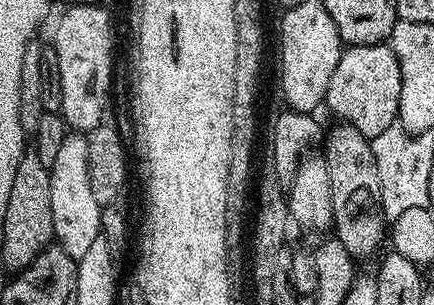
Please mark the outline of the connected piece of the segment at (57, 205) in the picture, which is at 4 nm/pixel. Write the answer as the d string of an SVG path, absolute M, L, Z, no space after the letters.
M68 132L56 146L56 155L50 158L50 204L53 216L55 245L65 250L75 260L80 259L101 236L100 205L94 200L90 188L90 173L87 163L88 139L83 133Z

